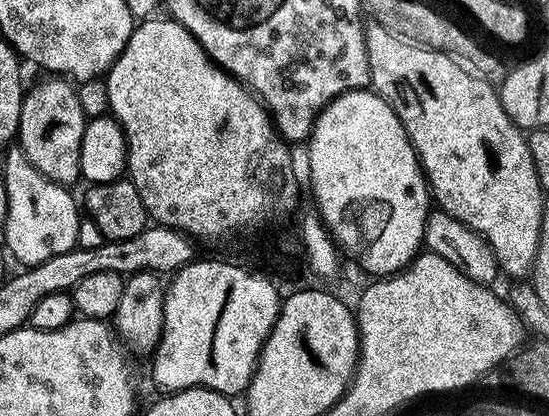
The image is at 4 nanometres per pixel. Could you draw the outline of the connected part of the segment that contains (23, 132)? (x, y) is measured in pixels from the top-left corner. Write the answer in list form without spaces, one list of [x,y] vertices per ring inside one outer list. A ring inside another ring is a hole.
[[[59,75],[46,79],[48,81],[39,81],[32,89],[30,86],[23,94],[17,147],[25,151],[25,159],[29,159],[29,163],[37,167],[45,179],[71,187],[75,180],[82,178],[81,141],[89,117],[83,114],[83,101],[70,80]]]

